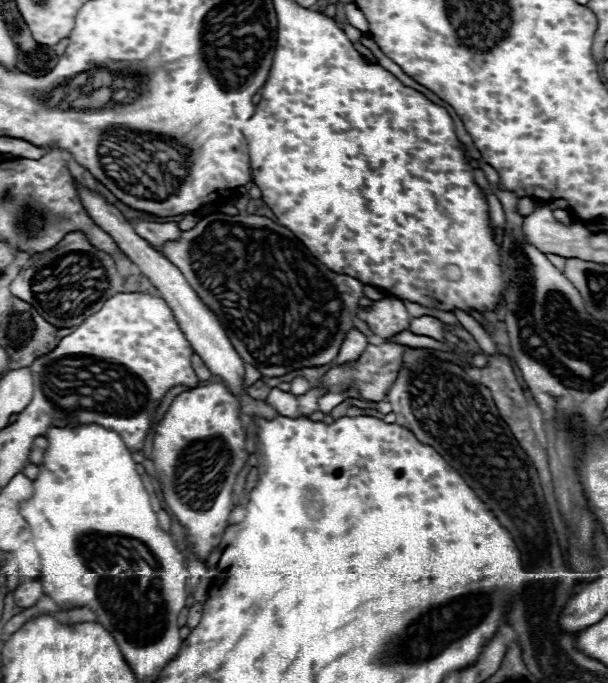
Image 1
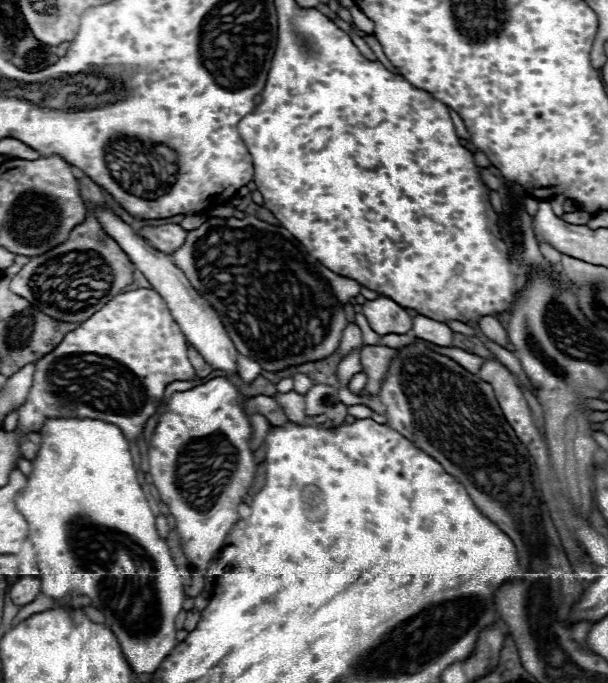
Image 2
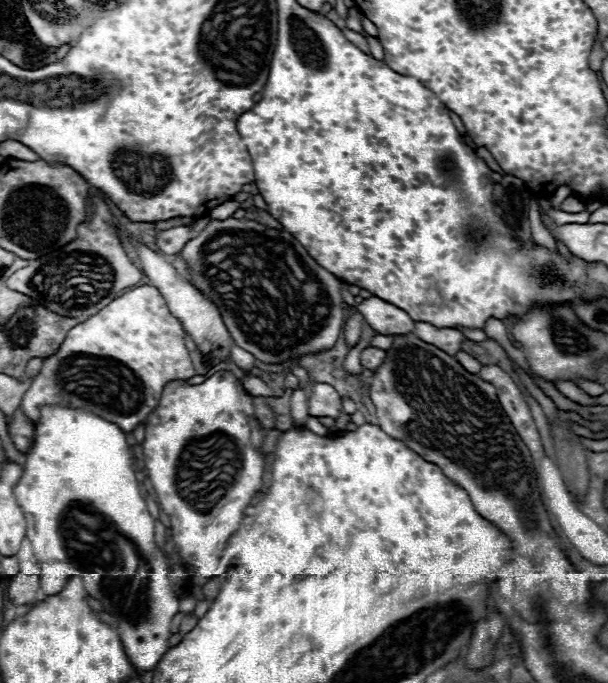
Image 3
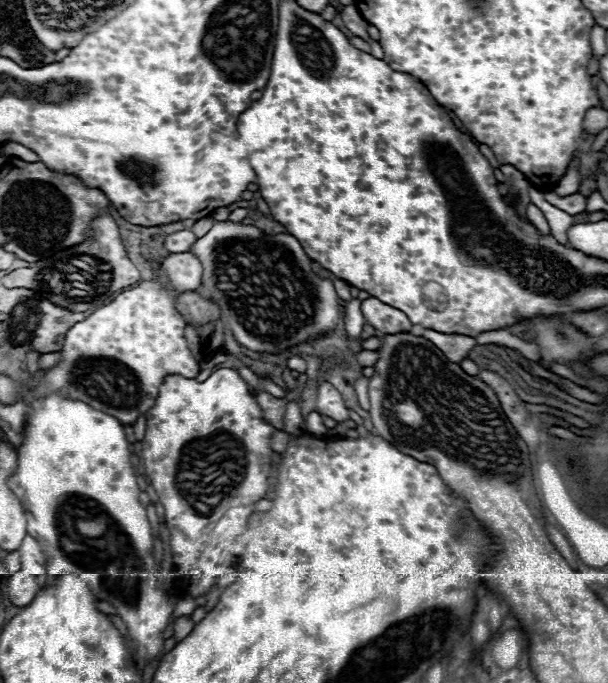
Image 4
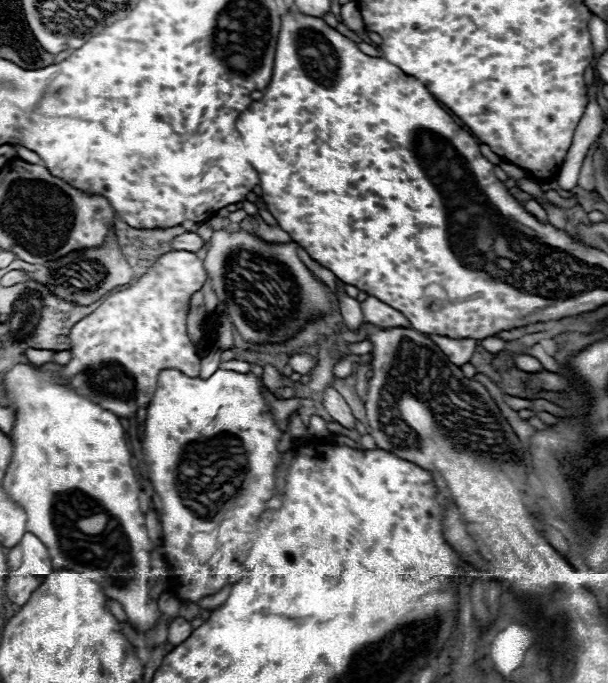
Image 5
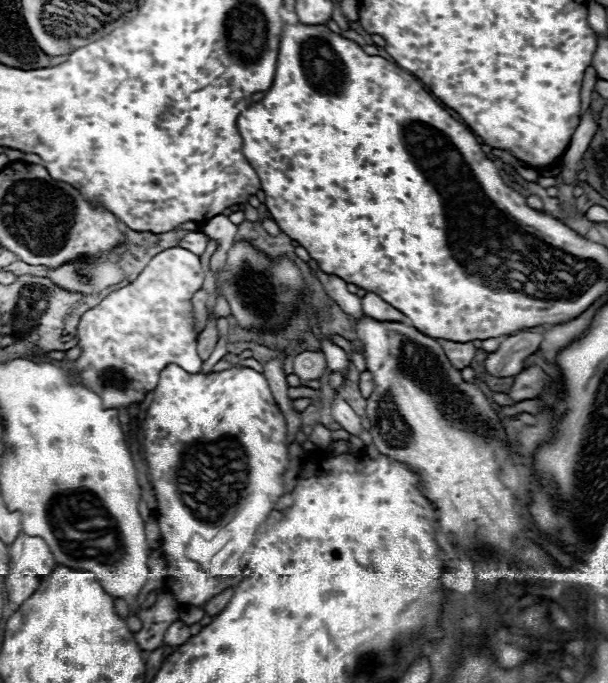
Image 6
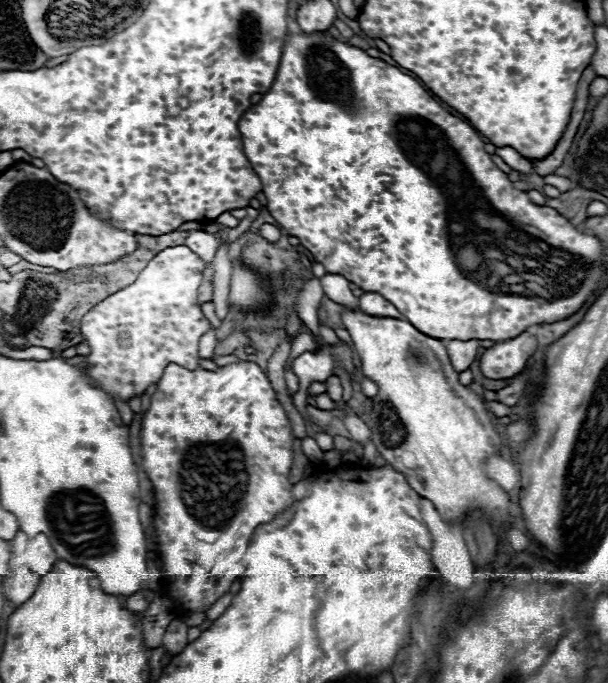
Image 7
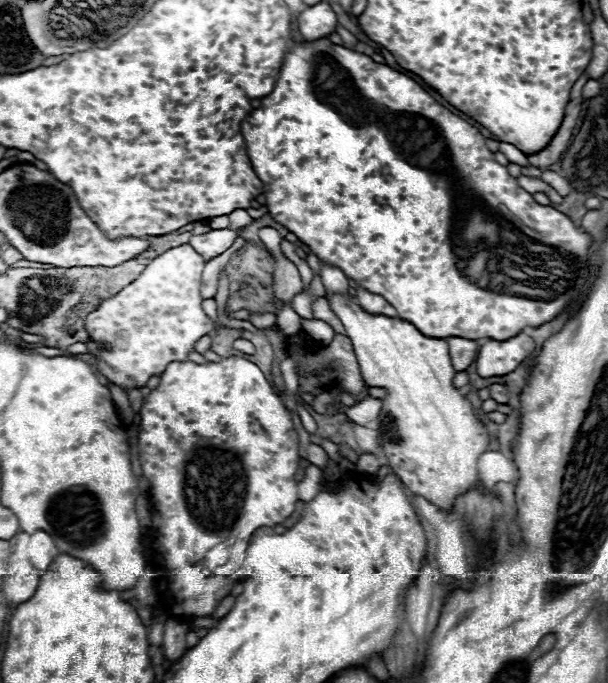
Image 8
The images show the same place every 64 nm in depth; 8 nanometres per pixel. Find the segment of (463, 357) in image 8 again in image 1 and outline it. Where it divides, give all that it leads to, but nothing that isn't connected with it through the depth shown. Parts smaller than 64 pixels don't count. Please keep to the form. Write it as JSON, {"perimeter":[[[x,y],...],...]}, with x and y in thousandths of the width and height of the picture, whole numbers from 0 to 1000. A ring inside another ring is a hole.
{"perimeter":[[[711,463],[678,466],[678,469],[674,469],[674,486],[688,489],[688,492],[707,492],[707,495],[714,495],[714,498],[730,498],[727,471],[724,471],[720,466],[711,466]]]}

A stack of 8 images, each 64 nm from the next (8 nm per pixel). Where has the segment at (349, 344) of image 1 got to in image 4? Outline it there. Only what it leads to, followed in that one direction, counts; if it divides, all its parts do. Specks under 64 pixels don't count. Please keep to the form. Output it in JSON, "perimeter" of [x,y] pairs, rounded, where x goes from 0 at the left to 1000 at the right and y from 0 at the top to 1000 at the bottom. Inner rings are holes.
{"perimeter":[[[589,436],[569,442],[566,448],[566,474],[569,474],[569,486],[572,495],[589,495],[599,477],[599,463],[592,452],[594,441]]]}

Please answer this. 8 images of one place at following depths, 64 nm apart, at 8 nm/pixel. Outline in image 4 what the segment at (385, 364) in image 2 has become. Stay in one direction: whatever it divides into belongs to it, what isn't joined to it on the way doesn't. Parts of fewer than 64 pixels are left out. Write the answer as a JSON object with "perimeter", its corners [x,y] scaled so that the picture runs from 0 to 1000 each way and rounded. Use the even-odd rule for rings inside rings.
{"perimeter":[[[592,512],[589,518],[586,518],[586,530],[592,533],[592,536],[615,536],[615,530],[622,527],[622,515],[618,512]]]}

